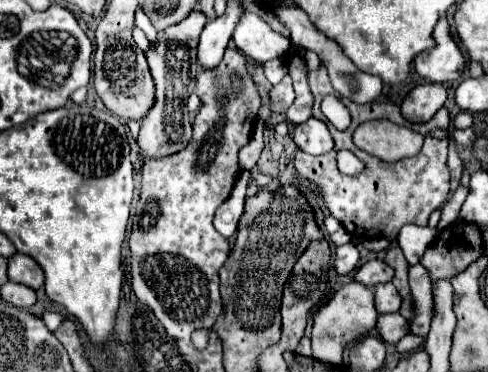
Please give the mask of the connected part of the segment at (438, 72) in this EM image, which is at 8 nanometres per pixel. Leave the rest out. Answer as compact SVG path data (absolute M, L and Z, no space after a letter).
M441 17L435 27L437 47L423 51L415 57L415 71L431 81L431 83L445 83L455 81L465 71L465 55L461 53L459 45L455 43L449 27L449 19Z

